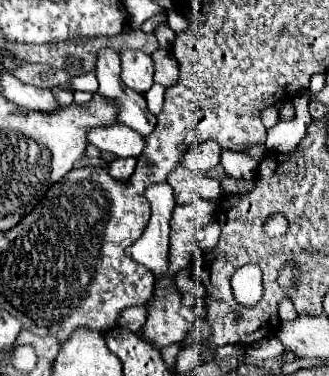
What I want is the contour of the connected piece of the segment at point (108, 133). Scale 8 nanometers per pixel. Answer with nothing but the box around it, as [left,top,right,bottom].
[89,125,145,159]

